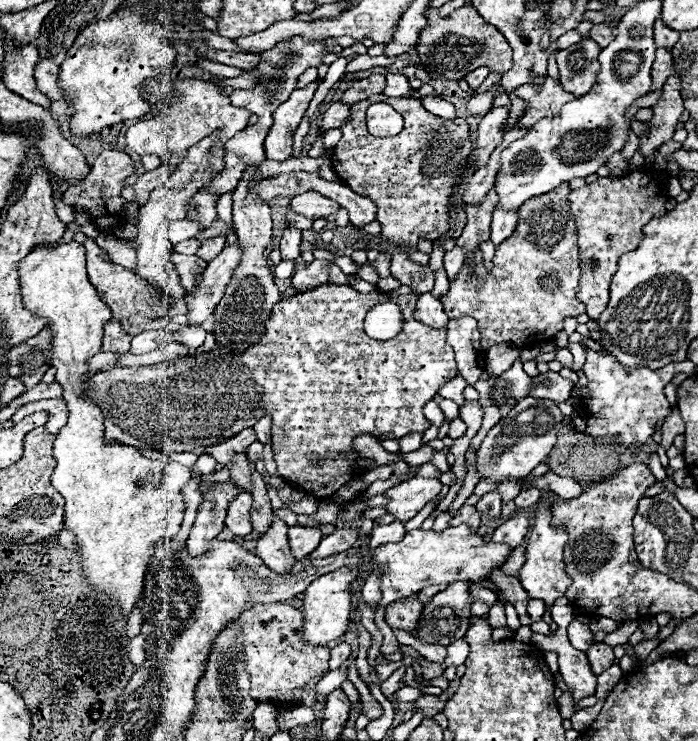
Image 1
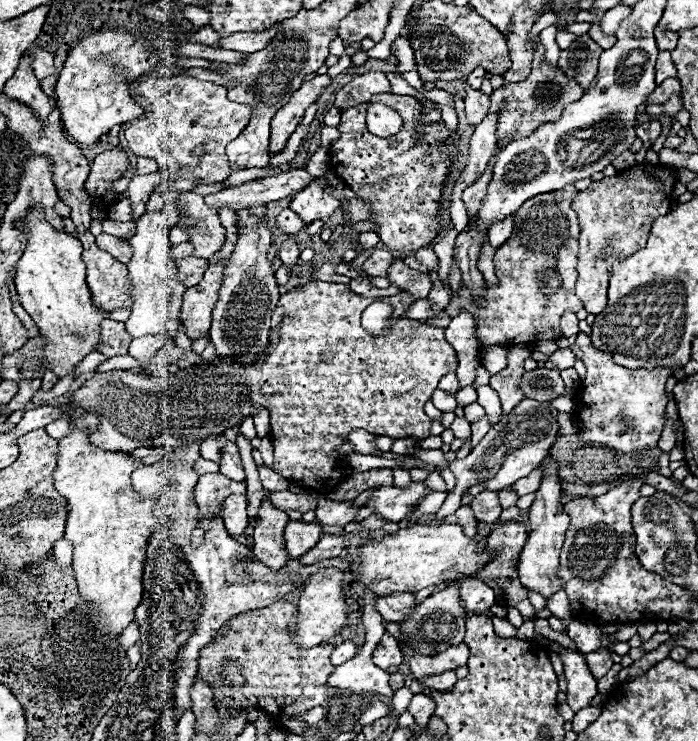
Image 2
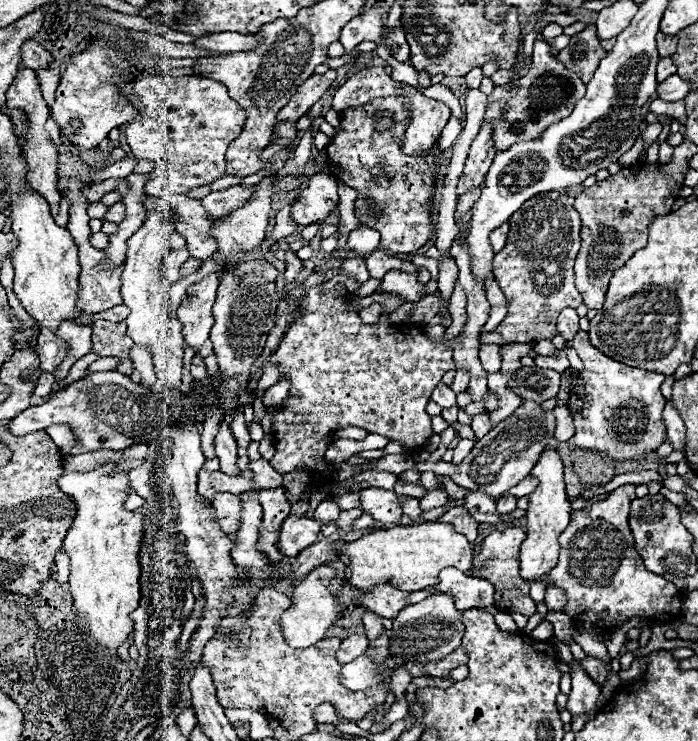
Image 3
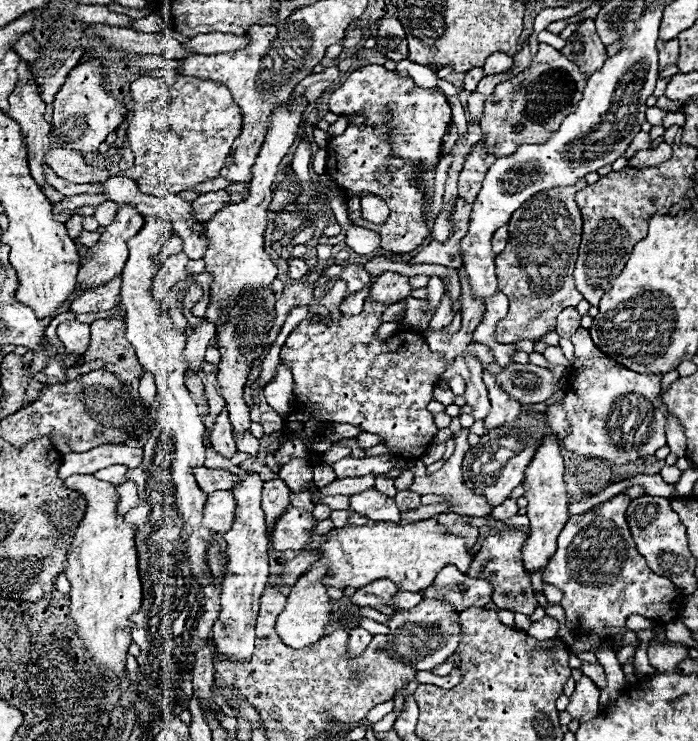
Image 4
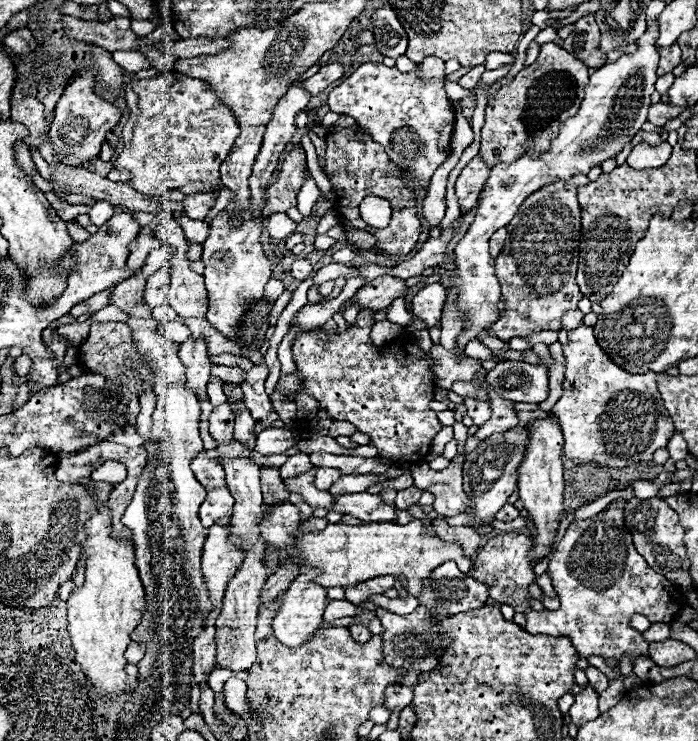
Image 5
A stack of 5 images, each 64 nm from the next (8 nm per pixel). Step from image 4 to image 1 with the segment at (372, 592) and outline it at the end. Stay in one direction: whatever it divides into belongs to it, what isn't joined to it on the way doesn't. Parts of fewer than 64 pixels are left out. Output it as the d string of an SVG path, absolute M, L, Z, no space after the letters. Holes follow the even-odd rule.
M406 600L406 602L392 602L386 606L386 622L408 634L416 634L416 624L420 624L420 612L424 604L420 600Z

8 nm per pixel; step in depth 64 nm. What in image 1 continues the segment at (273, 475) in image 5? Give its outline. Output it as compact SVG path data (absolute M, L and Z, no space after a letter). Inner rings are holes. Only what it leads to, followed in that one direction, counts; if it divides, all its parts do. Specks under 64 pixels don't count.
M274 516L274 524L270 526L270 530L266 534L262 534L258 538L258 546L256 546L256 554L276 574L290 572L292 570L292 562L296 562L292 552L290 552L290 548L288 548L286 530L288 530L286 522Z

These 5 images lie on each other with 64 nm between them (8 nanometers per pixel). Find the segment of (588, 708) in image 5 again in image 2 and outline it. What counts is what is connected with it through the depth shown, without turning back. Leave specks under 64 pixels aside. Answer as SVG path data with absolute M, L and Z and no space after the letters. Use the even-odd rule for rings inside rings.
M562 647L560 652L562 664L564 664L564 676L568 682L568 706L578 712L586 706L590 706L590 700L598 694L596 690L596 678L590 674L584 654L572 648Z

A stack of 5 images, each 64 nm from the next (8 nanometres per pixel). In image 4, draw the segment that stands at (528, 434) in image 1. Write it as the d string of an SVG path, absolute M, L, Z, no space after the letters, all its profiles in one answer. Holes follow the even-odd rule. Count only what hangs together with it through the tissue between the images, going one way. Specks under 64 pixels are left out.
M524 406L520 416L514 422L508 422L504 426L498 426L494 430L490 430L488 434L484 434L480 438L480 442L476 446L472 446L464 458L462 464L462 480L468 488L472 488L476 494L486 496L488 504L494 508L498 504L502 504L512 488L516 488L518 484L524 482L524 472L526 466L530 464L530 458L534 454L534 450L540 446L540 440L544 440L544 436L548 436L550 428L548 428L548 420L538 420L536 418L536 410L532 410L532 406Z

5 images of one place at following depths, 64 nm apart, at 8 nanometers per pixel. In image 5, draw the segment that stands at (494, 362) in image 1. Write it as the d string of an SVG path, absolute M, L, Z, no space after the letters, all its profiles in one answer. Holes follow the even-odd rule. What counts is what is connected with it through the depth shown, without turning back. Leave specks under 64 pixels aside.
M472 340L464 346L464 354L470 356L470 358L478 358L478 360L489 360L492 358L491 350L488 350L482 342L478 340Z

